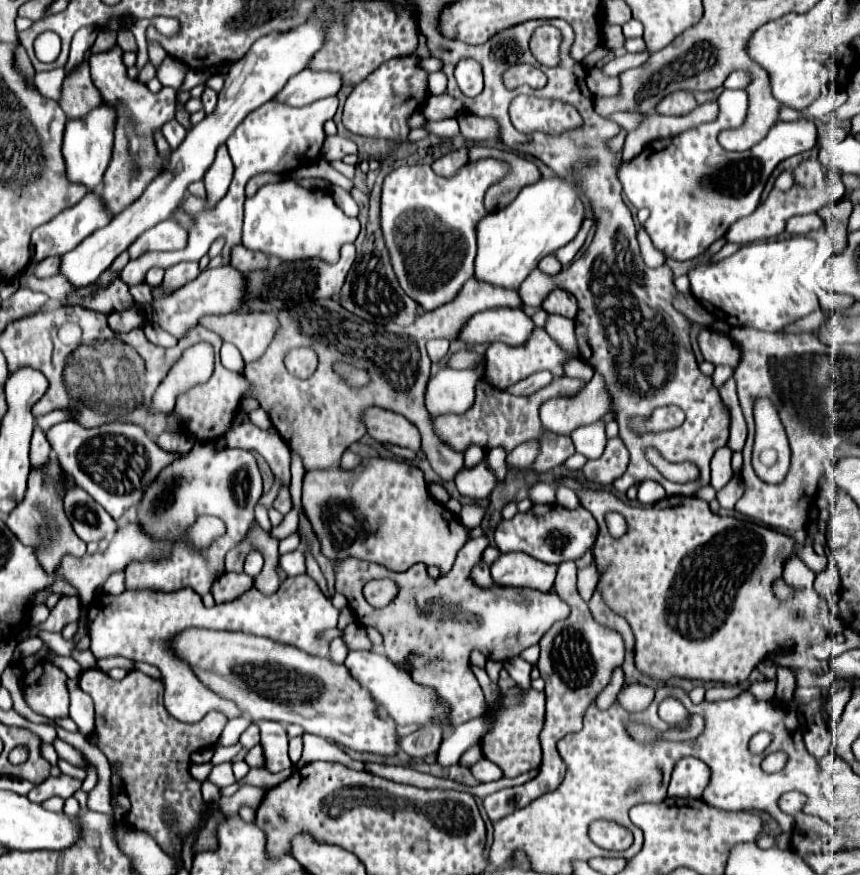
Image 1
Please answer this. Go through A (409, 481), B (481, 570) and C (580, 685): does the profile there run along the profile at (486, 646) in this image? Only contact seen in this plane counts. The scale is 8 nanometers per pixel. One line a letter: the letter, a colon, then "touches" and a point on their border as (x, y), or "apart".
A: touches (455, 558)
B: touches (475, 580)
C: touches (558, 620)

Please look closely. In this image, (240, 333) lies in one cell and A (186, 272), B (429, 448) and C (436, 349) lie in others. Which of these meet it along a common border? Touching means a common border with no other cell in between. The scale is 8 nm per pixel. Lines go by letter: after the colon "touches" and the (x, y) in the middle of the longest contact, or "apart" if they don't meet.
A: apart
B: touches (269, 341)
C: apart

